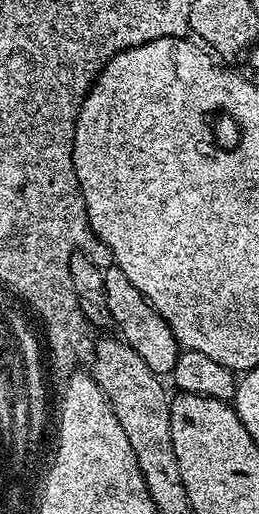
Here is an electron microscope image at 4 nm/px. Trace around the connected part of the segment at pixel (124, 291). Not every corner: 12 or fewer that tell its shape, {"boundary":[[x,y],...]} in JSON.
{"boundary":[[117,267],[105,270],[113,328],[154,373],[173,374],[172,327]]}

